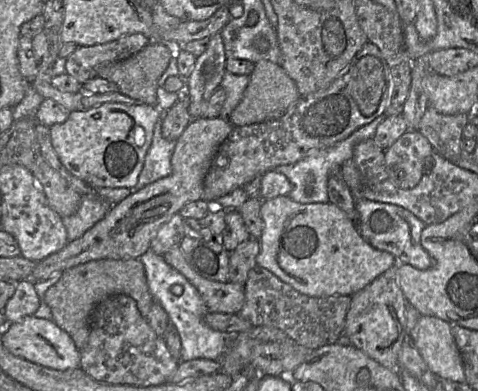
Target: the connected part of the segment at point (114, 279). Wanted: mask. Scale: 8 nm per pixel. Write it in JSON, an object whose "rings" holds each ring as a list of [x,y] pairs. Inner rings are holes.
{"rings":[[[100,259],[67,269],[63,271],[59,281],[48,288],[43,301],[49,306],[54,323],[70,335],[76,348],[81,351],[88,342],[94,308],[102,300],[115,294],[124,294],[134,299],[140,314],[147,318],[153,297],[140,259]]]}

